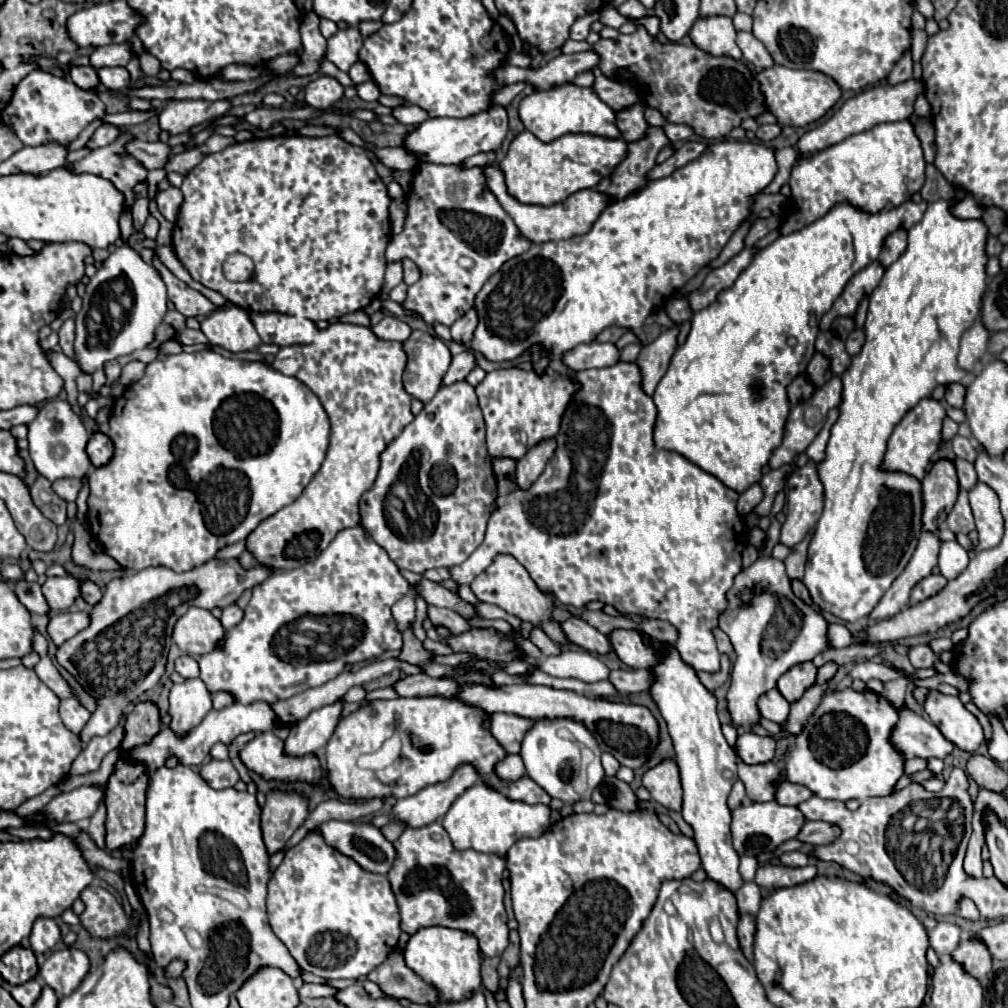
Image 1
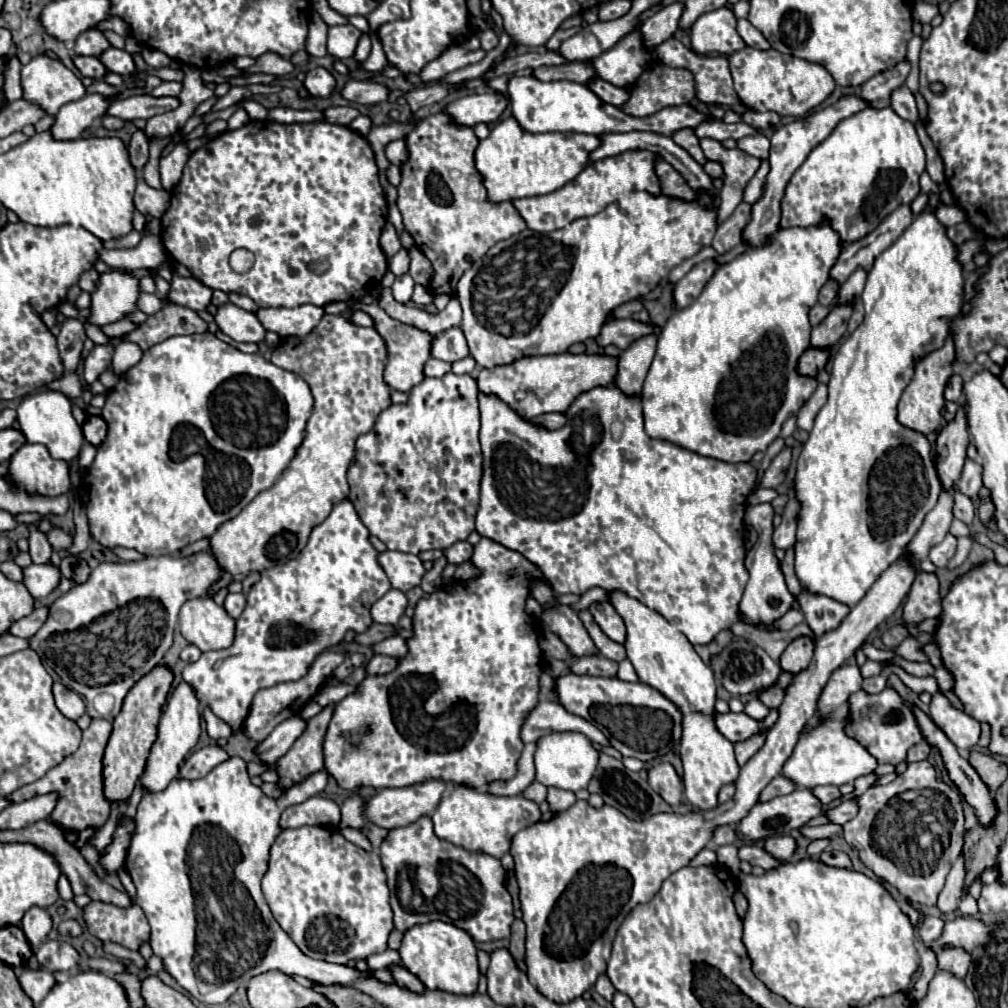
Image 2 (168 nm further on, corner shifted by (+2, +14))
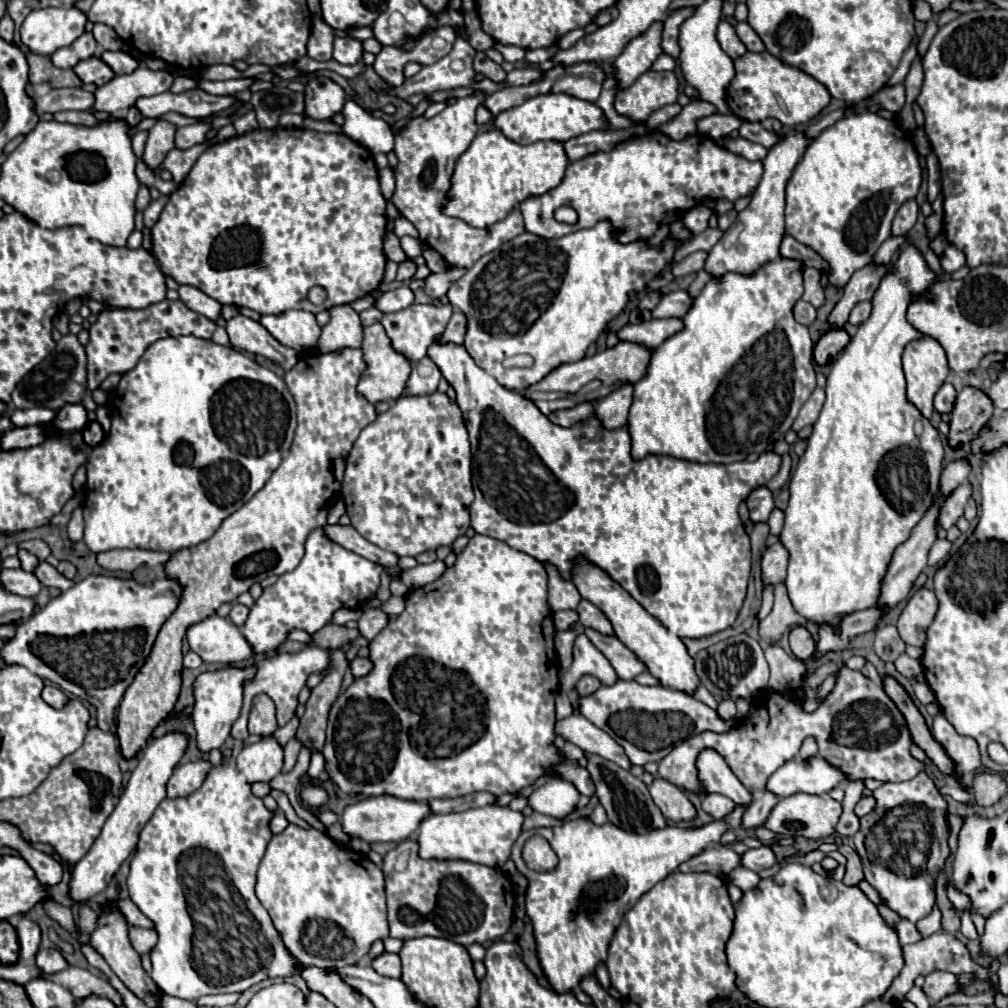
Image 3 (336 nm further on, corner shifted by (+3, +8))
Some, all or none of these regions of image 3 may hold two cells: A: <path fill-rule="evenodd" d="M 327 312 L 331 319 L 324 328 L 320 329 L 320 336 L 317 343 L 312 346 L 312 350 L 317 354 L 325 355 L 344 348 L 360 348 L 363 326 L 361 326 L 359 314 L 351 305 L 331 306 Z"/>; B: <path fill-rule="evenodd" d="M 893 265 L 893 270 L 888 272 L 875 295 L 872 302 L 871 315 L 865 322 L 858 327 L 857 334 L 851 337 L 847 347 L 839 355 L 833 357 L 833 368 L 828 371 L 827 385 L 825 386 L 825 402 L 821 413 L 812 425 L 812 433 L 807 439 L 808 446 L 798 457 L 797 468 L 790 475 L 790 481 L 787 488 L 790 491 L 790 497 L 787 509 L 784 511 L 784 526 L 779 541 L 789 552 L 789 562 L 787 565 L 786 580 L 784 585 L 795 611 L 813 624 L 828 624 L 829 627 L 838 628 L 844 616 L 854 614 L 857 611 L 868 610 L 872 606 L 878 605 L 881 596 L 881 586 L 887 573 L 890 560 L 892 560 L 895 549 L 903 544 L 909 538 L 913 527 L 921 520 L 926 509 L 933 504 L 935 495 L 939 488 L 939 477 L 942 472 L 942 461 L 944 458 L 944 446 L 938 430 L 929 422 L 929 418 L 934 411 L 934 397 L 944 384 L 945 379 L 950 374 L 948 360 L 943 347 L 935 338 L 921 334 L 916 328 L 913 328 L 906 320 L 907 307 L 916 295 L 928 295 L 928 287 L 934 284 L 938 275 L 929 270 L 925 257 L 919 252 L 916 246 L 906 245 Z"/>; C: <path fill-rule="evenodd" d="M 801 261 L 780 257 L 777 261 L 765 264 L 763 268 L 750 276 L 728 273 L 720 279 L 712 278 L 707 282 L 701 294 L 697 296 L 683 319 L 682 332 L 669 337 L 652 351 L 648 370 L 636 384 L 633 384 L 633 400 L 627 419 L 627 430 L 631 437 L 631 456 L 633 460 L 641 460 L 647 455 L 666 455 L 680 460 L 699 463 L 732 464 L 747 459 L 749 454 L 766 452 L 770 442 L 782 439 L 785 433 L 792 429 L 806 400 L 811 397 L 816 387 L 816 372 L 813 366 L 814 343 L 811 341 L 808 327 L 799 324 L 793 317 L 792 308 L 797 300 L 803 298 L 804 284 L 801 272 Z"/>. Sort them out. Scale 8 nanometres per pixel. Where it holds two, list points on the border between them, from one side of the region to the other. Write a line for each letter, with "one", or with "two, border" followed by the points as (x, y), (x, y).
A: one
B: two, border (923, 334), (912, 339), (903, 348), (901, 367), (906, 397), (927, 419)
C: one

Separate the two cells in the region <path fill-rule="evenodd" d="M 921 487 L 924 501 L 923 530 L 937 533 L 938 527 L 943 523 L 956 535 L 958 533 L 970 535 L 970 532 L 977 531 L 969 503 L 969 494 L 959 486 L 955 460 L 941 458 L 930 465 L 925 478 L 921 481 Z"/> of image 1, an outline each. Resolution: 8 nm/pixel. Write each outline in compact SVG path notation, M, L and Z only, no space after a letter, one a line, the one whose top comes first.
M941 458L930 465L921 487L924 501L923 530L937 533L958 498L960 486L955 460Z
M961 487L956 503L948 513L944 525L956 535L958 533L970 535L970 532L977 531L975 518L969 503L969 494Z

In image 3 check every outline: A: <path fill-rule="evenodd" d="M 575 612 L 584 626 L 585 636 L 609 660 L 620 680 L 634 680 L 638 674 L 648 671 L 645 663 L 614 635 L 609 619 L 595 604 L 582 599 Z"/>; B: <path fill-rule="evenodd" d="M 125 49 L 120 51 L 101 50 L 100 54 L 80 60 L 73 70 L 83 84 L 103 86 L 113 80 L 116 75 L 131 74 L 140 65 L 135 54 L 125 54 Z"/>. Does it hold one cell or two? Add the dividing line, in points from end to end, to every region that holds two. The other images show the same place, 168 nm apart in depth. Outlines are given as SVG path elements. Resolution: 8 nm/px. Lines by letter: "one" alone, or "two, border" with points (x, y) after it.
A: two, border (584, 627), (592, 627), (607, 635), (613, 635)
B: two, border (99, 54), (98, 56), (115, 75)

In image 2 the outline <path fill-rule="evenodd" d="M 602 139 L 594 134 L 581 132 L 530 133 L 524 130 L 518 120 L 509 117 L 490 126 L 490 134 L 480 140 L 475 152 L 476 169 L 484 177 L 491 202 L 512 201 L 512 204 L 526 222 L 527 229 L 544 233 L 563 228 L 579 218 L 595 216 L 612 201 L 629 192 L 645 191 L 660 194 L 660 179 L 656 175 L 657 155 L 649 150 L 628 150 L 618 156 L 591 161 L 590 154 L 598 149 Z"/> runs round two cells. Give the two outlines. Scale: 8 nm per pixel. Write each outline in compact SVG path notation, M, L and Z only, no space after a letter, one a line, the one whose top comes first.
M509 117L490 126L490 134L480 140L475 152L476 169L484 177L491 202L550 194L572 182L591 162L590 154L602 139L581 132L530 133L518 120Z
M628 150L618 156L591 161L580 175L568 182L560 190L539 196L518 198L512 204L526 222L527 229L544 233L563 228L579 218L595 216L612 201L629 192L645 191L660 194L660 179L656 175L657 155L649 150Z

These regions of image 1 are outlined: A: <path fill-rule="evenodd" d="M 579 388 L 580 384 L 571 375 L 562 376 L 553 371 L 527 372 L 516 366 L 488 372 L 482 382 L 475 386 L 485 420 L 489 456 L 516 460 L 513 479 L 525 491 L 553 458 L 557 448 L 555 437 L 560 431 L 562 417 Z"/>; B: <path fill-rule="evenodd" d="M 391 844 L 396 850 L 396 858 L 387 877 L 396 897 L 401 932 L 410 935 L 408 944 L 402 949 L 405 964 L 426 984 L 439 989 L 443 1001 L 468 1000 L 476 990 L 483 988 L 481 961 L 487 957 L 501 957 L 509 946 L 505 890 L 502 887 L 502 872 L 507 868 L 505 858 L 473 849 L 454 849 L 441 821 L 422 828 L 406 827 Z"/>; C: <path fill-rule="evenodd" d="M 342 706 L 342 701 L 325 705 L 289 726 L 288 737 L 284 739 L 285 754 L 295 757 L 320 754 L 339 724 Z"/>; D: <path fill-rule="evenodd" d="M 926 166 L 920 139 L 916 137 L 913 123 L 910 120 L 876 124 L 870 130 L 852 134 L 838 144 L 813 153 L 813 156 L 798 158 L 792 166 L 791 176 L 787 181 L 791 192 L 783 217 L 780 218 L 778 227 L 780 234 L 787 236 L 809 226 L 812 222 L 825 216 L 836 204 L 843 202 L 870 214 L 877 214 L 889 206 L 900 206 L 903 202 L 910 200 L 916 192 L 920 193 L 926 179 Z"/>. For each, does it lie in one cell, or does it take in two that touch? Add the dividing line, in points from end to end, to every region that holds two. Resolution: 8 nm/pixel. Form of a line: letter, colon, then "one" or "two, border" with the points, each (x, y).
A: two, border (554, 438), (542, 439), (517, 461)
B: two, border (410, 936), (418, 928), (432, 925), (459, 929), (475, 939), (483, 958)
C: one
D: one

